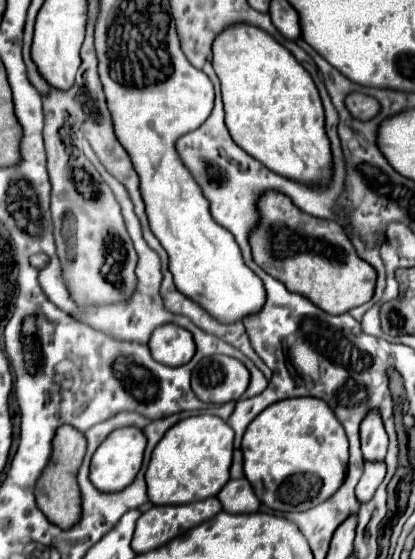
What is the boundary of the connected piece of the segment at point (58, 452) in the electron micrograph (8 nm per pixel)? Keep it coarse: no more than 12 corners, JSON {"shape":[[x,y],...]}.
{"shape":[[61,426],[35,498],[47,520],[69,530],[81,520],[77,472],[83,432]]}

